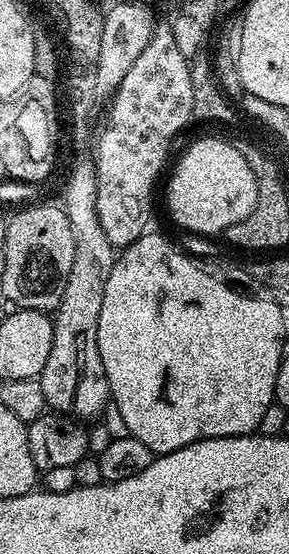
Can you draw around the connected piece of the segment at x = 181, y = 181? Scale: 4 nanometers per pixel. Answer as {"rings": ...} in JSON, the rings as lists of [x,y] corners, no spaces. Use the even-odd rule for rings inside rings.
{"rings":[[[197,139],[181,155],[181,160],[168,172],[169,188],[165,191],[165,199],[169,202],[169,211],[178,223],[182,232],[193,232],[210,237],[220,236],[231,225],[243,221],[255,209],[257,200],[257,178],[247,165],[240,146],[228,143],[225,139]]]}

